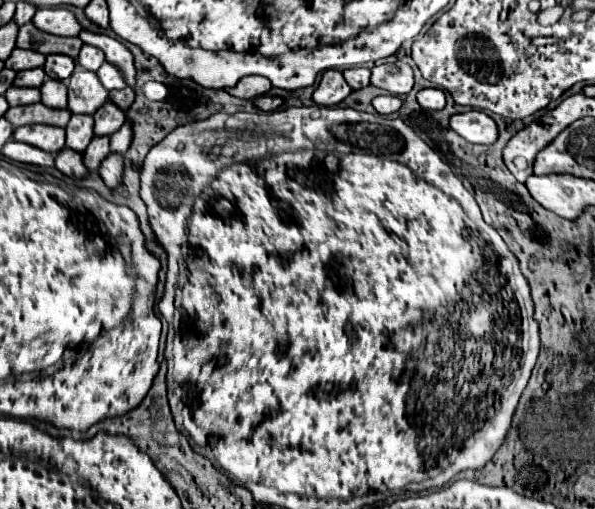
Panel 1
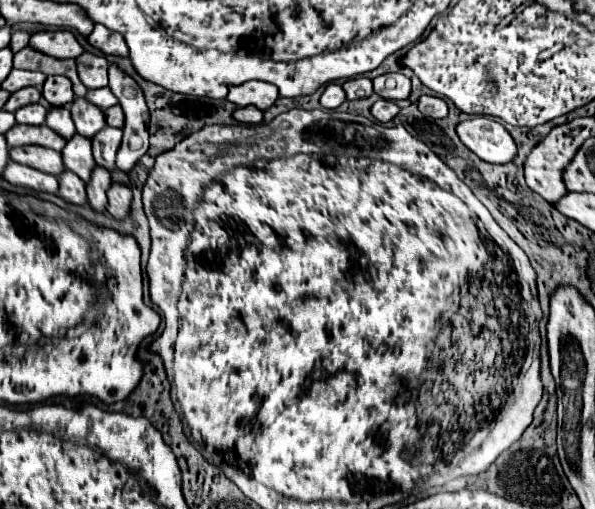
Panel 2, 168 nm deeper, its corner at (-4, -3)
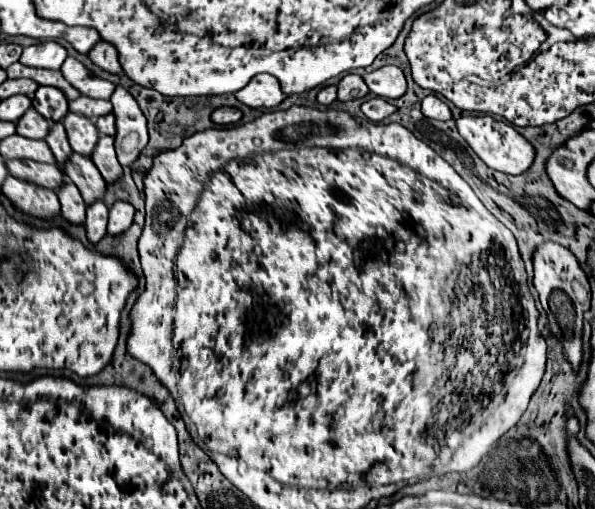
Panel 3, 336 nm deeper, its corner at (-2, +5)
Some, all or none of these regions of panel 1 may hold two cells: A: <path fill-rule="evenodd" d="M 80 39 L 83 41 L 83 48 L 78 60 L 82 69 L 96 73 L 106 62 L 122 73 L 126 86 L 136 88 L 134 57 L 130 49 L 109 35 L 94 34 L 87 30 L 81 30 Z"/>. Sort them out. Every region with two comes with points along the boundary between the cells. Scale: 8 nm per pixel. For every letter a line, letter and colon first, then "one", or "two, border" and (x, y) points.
A: two, border (83, 44), (95, 46), (106, 61)

